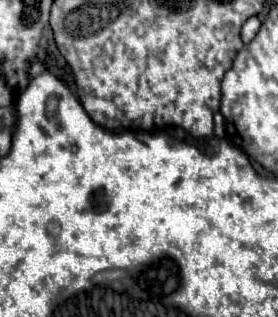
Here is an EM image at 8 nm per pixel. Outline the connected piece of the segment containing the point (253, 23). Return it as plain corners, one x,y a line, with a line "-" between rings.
250,17
250,19
242,25
242,41
244,41
244,43
252,41
252,37
258,33
258,29
260,29
258,17

